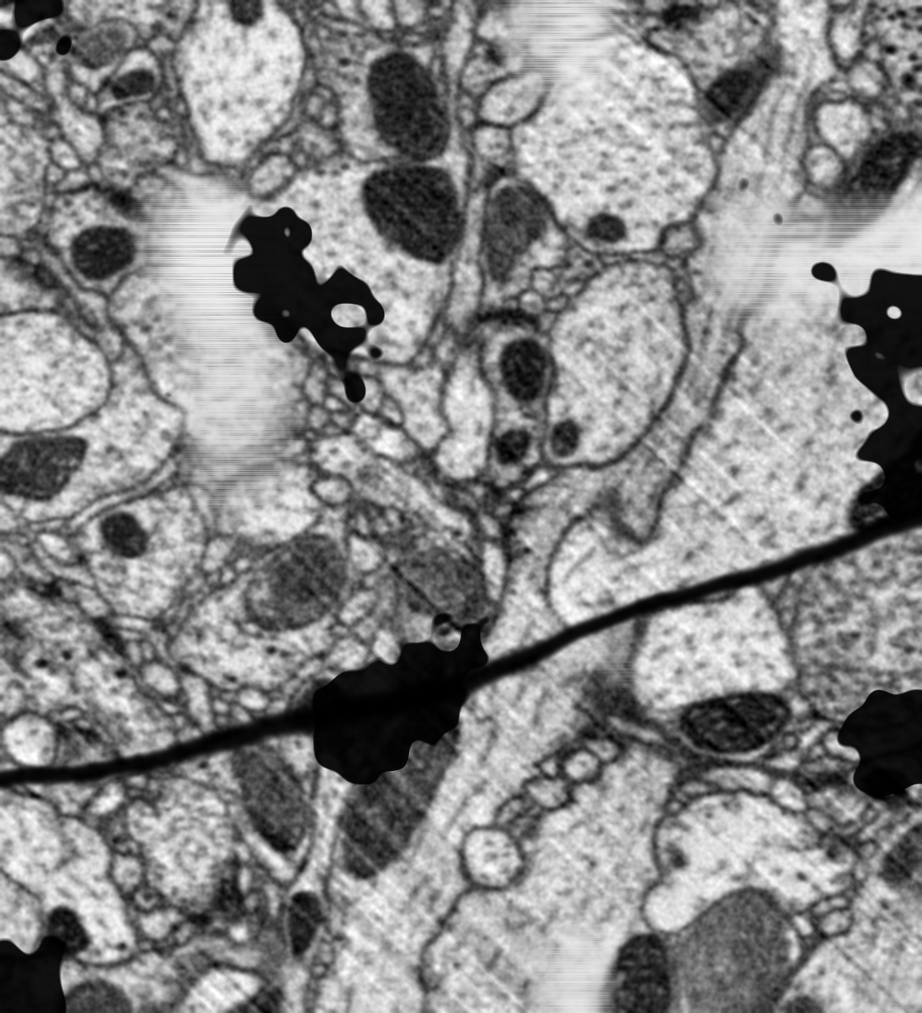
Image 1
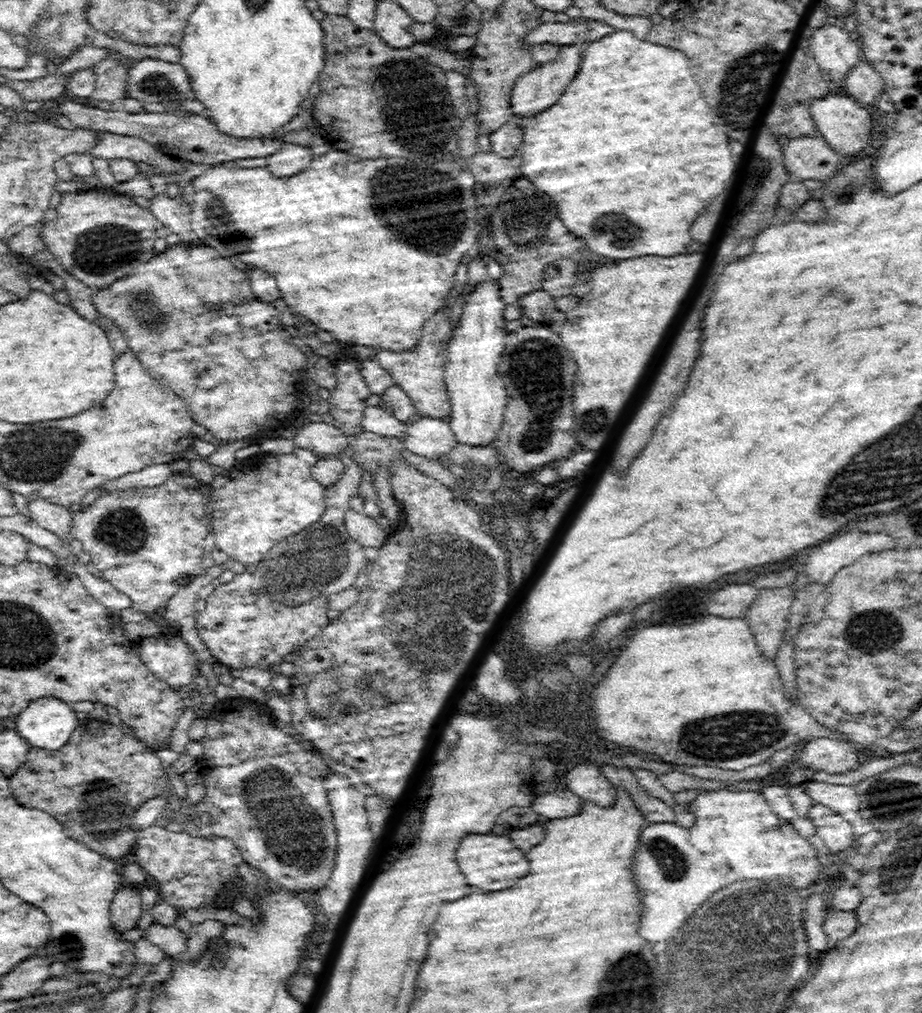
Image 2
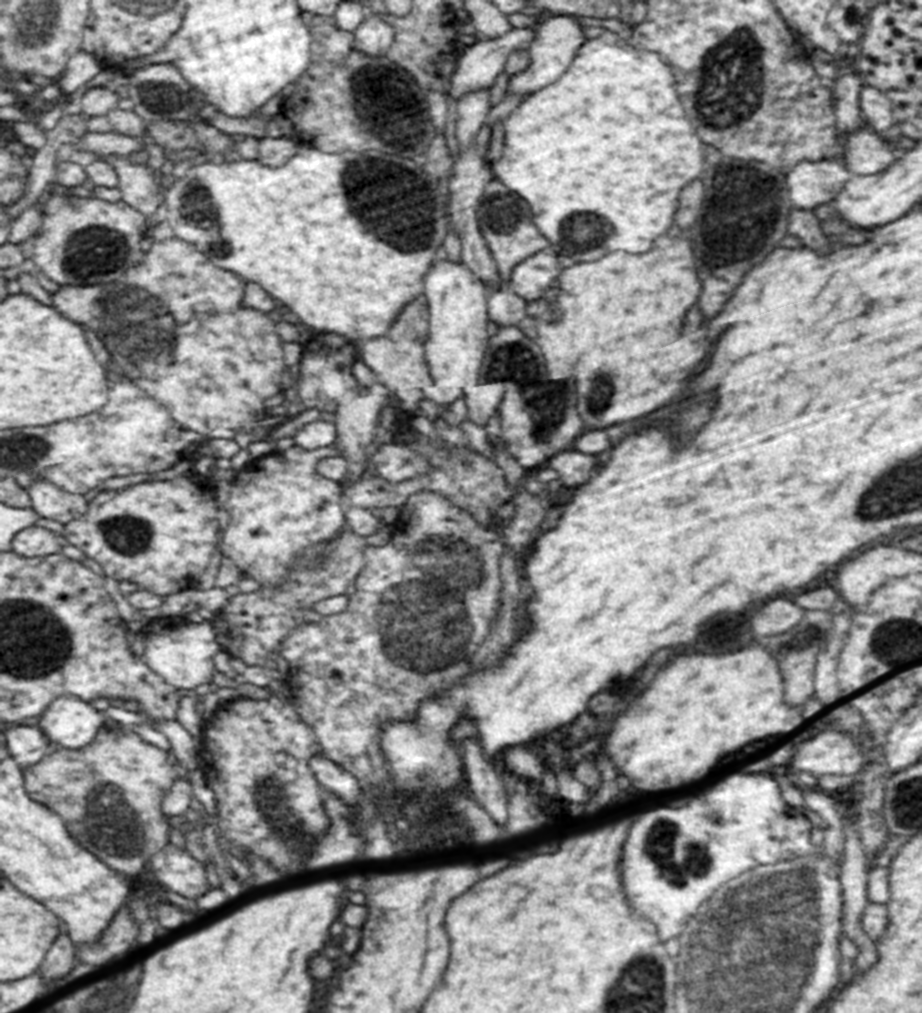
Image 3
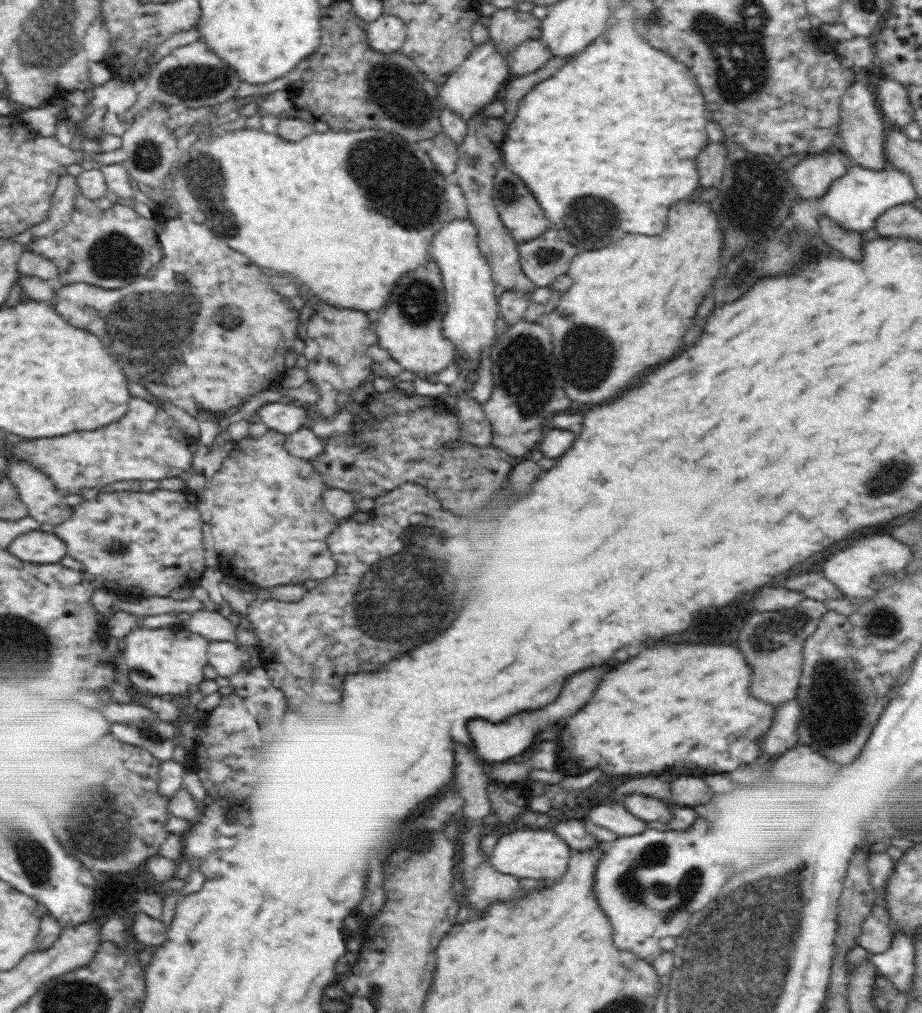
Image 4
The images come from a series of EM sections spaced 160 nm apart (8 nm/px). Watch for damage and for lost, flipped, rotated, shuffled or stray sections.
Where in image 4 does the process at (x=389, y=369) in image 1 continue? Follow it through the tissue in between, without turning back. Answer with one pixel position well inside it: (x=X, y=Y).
(x=410, y=328)

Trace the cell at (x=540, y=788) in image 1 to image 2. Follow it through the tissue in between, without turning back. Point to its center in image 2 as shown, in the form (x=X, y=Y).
(x=559, y=804)

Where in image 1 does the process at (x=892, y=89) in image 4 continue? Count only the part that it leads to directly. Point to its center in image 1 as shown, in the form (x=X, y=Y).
(x=866, y=77)

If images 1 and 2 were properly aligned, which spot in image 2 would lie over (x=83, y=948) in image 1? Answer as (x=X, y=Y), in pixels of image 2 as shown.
(x=95, y=969)

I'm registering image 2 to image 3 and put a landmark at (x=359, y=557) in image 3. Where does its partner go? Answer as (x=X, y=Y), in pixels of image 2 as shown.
(x=354, y=558)

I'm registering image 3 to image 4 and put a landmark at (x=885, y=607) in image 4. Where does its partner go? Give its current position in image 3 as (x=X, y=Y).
(x=905, y=626)

